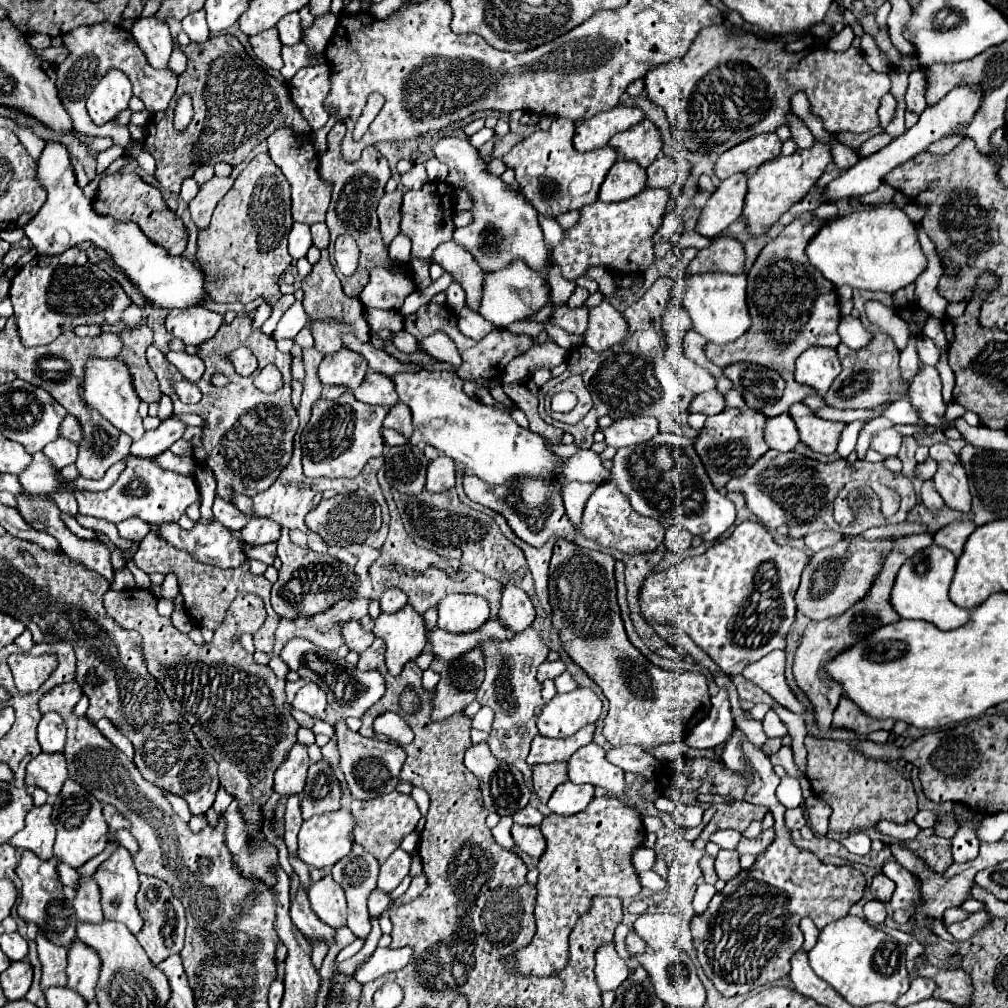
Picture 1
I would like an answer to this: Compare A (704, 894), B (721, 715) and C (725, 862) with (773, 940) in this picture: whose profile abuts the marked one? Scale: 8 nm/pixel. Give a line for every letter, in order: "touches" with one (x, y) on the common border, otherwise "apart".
A: touches (708, 905)
B: touches (729, 736)
C: touches (733, 878)

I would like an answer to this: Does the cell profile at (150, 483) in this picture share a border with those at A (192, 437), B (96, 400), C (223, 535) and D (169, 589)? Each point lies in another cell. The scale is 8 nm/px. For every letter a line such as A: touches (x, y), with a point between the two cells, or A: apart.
A: apart
B: apart
C: touches (162, 522)
D: apart

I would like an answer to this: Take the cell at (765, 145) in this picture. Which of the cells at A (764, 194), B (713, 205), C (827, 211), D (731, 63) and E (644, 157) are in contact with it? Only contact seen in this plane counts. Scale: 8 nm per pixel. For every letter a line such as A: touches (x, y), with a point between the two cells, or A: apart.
A: touches (765, 161)
B: touches (735, 173)
C: apart
D: touches (743, 141)
E: apart

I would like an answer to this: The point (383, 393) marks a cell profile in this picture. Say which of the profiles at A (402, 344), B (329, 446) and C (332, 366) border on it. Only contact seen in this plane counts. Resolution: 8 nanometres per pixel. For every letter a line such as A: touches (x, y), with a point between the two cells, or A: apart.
A: apart
B: touches (368, 403)
C: touches (360, 383)

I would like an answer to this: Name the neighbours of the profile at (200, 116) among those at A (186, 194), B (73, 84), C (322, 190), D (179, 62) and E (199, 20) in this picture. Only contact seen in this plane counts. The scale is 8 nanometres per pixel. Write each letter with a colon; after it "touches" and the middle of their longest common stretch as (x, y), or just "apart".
A: touches (181, 183)
B: touches (152, 156)
C: touches (288, 128)
D: touches (186, 59)
E: touches (201, 42)

